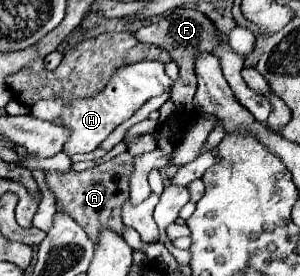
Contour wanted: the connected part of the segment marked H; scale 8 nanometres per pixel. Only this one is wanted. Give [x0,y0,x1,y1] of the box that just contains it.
[31,61,173,155]

